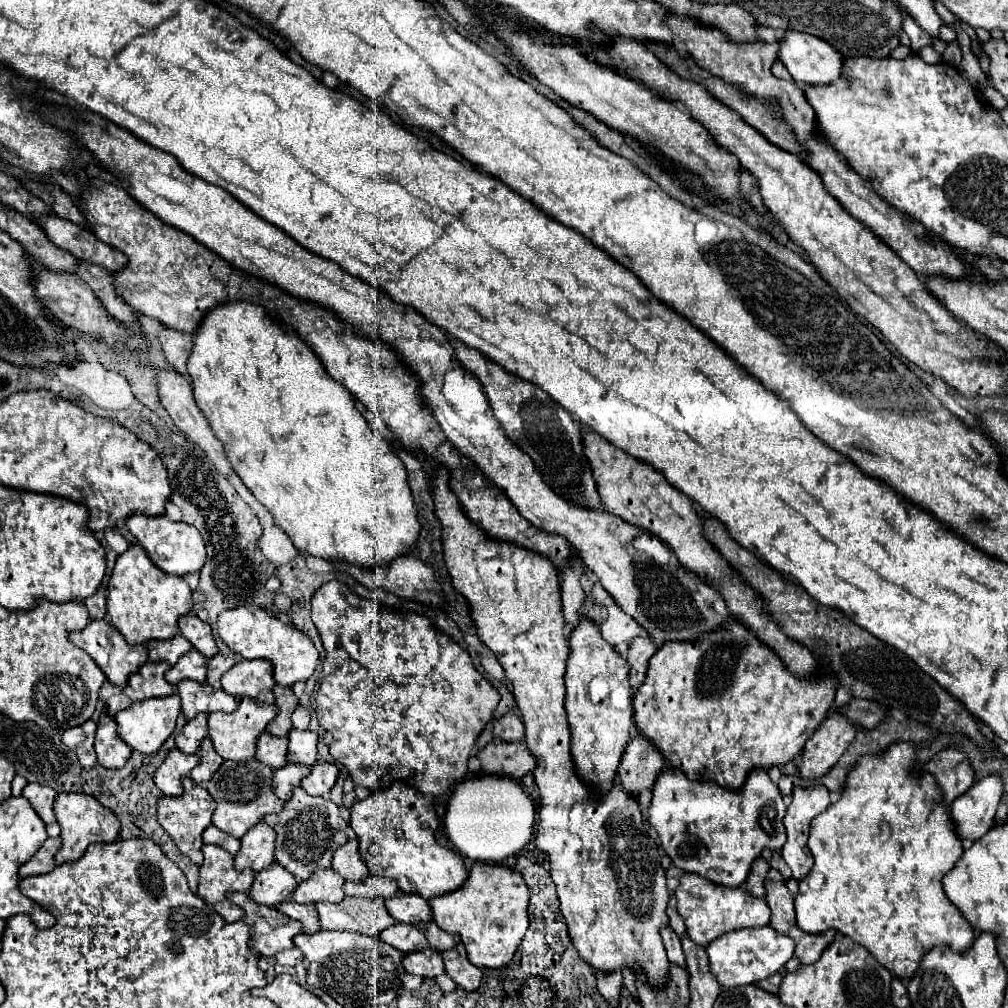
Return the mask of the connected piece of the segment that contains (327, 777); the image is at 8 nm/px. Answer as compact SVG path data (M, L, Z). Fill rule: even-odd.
M319 762L311 768L311 774L301 782L301 788L307 790L311 796L327 796L337 782L339 770L335 764Z

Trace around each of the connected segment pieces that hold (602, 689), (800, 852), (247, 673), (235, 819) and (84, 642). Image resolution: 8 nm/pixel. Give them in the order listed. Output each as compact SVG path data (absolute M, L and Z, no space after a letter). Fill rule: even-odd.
M581 616L569 638L567 660L567 700L565 710L571 724L571 754L581 780L591 784L599 792L607 792L613 786L619 760L625 744L635 732L633 720L633 690L629 686L627 660L603 640L599 626Z
M815 784L809 788L797 786L793 790L793 800L787 806L787 814L783 820L787 828L787 842L783 844L781 854L793 870L793 878L797 880L803 880L803 876L807 876L813 866L813 856L807 848L809 824L829 804L829 790L823 784Z
M241 660L223 674L221 686L231 696L247 696L259 702L275 704L275 680L269 660Z
M251 758L245 762L225 760L207 784L209 794L217 802L217 808L213 814L213 826L217 826L219 830L223 830L225 834L229 834L233 838L241 838L257 822L261 822L263 816L273 814L273 812L281 812L283 800L279 800L273 794L271 778L273 778L273 770L267 768L265 764L261 764L257 758Z
M91 620L85 630L81 632L73 632L71 638L69 638L77 648L85 650L95 662L97 666L105 672L107 680L115 686L127 686L127 680L131 674L135 674L145 662L147 662L147 648L137 644L137 646L131 646L125 642L125 638L107 622L107 620Z

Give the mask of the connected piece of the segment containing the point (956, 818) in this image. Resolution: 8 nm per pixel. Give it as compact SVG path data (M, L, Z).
M997 774L985 776L951 804L951 816L957 834L963 840L979 840L991 826L995 810L1003 796L1003 784Z

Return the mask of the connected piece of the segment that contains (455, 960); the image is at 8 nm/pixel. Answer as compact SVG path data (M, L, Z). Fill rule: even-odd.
M457 944L455 948L451 948L447 952L441 952L441 956L445 960L447 974L455 980L457 986L461 986L463 990L477 990L479 988L483 970L473 966L467 960L467 952L465 952L463 944Z

